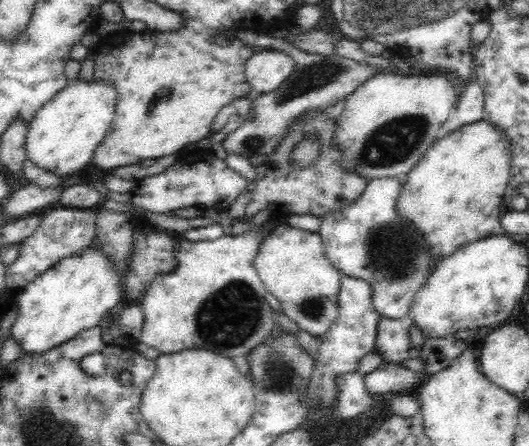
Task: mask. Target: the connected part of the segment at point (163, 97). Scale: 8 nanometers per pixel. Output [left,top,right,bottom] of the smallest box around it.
[90,18,258,173]

